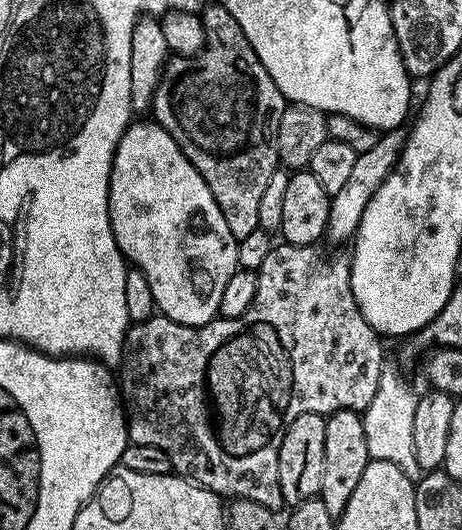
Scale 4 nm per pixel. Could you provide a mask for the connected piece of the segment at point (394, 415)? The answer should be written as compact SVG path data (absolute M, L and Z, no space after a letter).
M389 349L382 350L379 386L371 405L363 412L362 419L370 458L391 461L396 467L403 469L405 477L415 483L423 474L415 459L412 444L412 422L415 421L415 405L419 397L401 377L396 357L396 353Z

